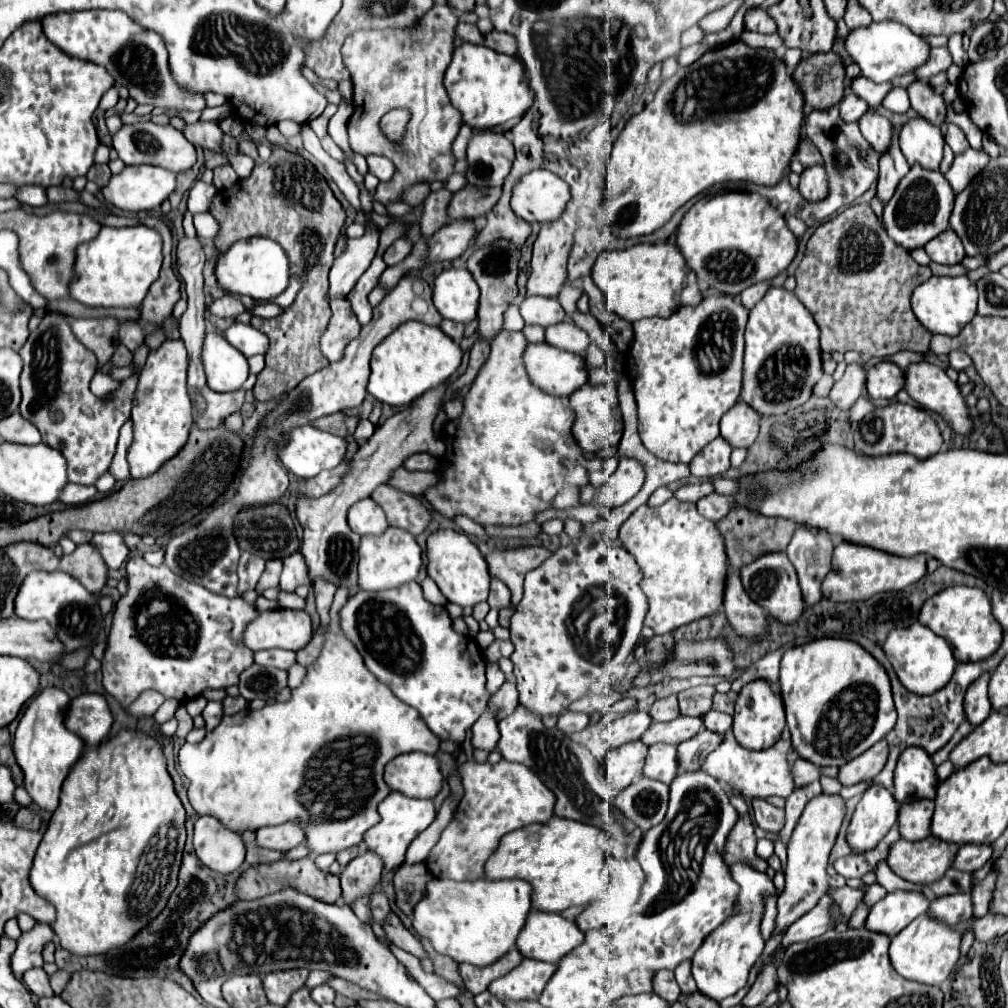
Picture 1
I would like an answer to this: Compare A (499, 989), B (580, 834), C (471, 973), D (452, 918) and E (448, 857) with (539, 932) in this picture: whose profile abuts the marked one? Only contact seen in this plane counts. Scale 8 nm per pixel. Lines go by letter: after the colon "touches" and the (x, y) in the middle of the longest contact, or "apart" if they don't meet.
A: touches (540, 960)
B: touches (545, 910)
C: touches (519, 951)
D: touches (521, 928)
E: apart

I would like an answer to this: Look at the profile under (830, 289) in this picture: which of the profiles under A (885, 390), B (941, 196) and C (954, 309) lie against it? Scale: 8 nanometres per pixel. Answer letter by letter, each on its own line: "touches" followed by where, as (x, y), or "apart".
A: touches (879, 360)
B: touches (894, 241)
C: touches (913, 310)

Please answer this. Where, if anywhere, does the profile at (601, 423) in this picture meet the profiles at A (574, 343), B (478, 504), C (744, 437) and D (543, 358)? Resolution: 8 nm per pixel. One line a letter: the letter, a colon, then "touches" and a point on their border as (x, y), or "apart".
A: apart
B: touches (572, 425)
C: apart
D: touches (578, 389)

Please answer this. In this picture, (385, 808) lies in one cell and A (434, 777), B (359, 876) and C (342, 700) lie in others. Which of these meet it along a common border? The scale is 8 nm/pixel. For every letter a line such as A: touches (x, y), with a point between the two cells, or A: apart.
A: touches (409, 795)
B: touches (377, 855)
C: touches (378, 814)

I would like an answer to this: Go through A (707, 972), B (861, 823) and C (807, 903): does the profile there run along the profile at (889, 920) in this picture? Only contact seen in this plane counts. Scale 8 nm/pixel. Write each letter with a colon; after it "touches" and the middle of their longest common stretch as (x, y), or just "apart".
A: apart
B: apart
C: apart

